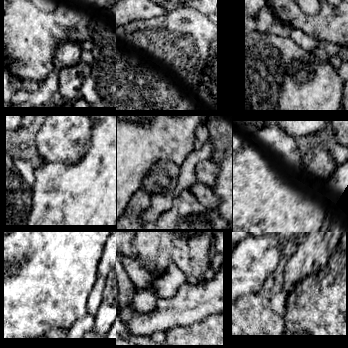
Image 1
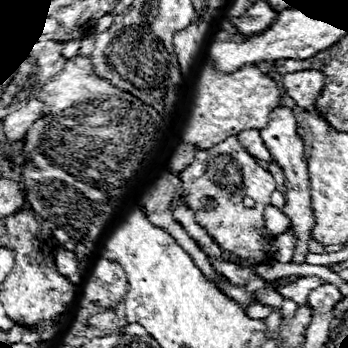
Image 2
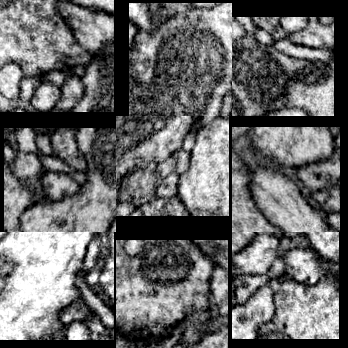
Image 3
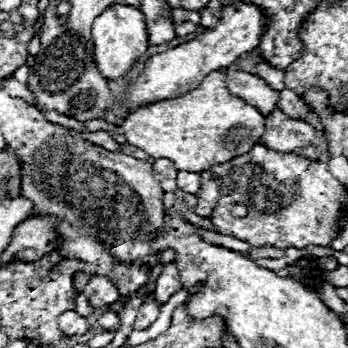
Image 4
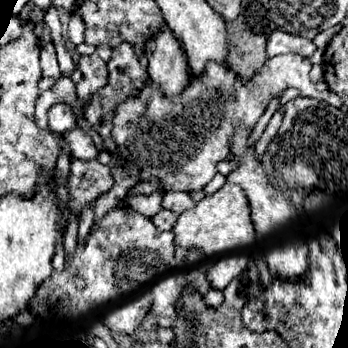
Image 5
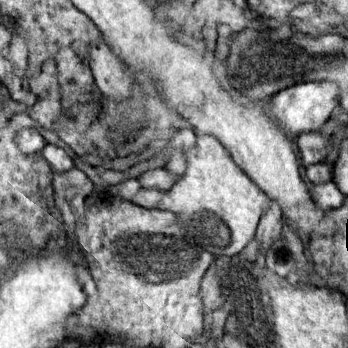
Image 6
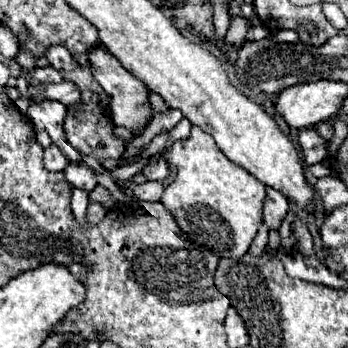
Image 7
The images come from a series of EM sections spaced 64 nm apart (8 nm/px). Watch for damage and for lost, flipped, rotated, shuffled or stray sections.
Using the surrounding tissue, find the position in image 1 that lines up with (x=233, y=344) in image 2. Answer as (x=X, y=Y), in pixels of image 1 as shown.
(x=57, y=298)

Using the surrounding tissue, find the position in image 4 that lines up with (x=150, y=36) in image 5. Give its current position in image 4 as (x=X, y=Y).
(x=29, y=255)

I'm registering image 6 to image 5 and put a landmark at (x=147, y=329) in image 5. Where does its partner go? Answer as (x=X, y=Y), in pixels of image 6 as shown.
(x=208, y=312)

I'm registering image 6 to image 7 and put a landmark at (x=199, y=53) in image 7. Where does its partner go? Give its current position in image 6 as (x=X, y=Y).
(x=194, y=54)

